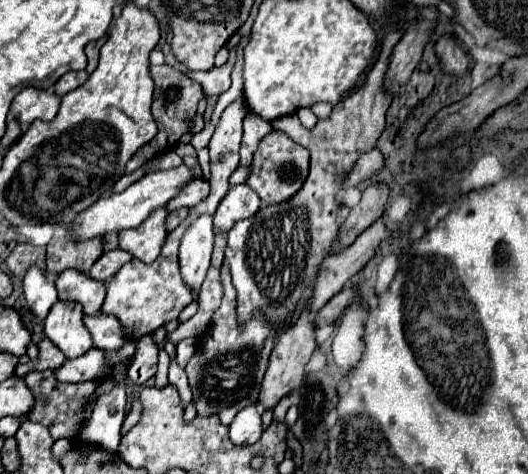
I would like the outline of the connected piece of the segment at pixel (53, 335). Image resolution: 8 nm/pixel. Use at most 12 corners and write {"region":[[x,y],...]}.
{"region":[[56,301],[46,337],[76,359],[92,347],[82,305]]}

